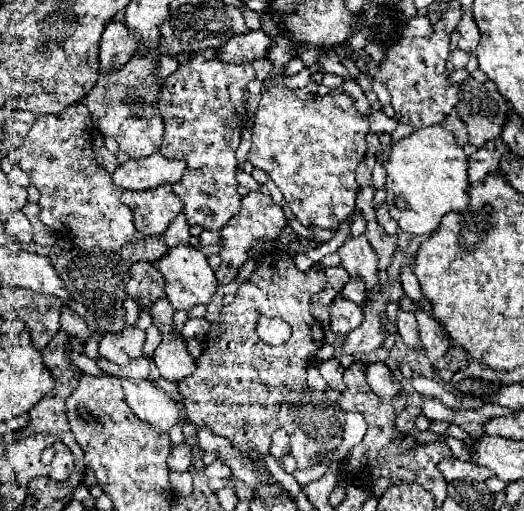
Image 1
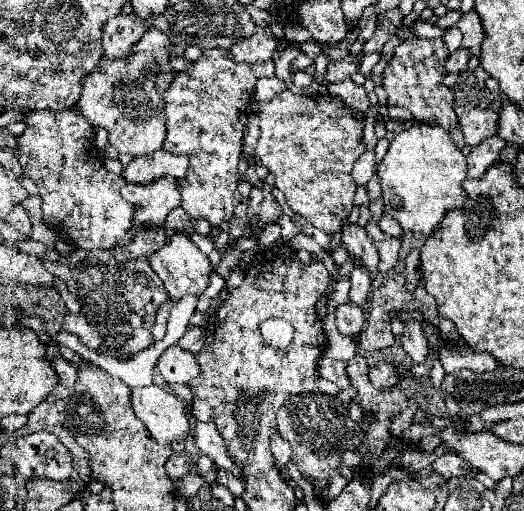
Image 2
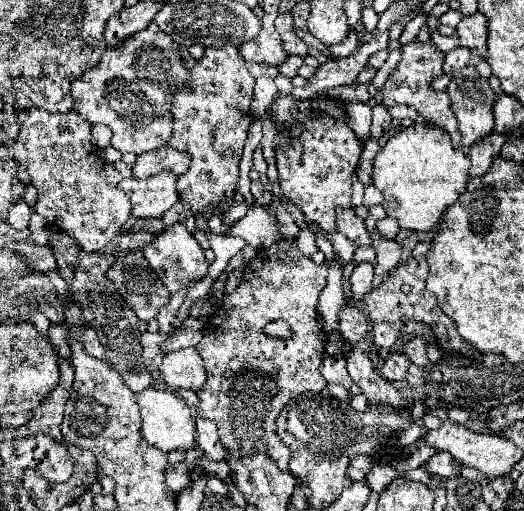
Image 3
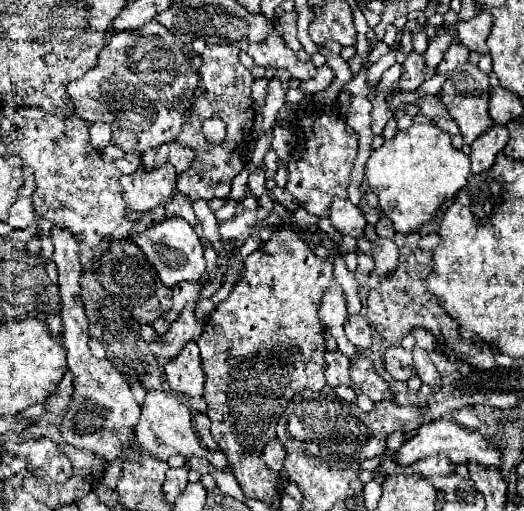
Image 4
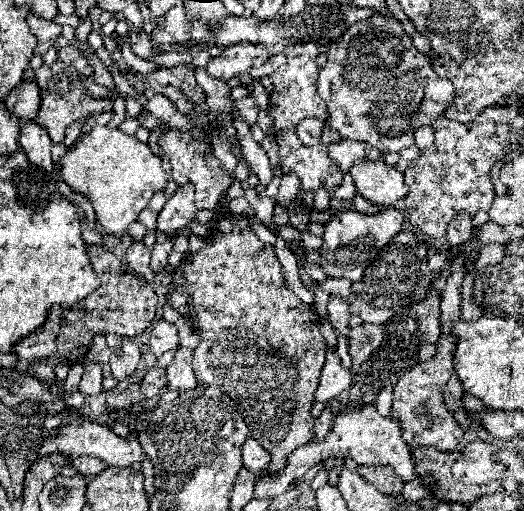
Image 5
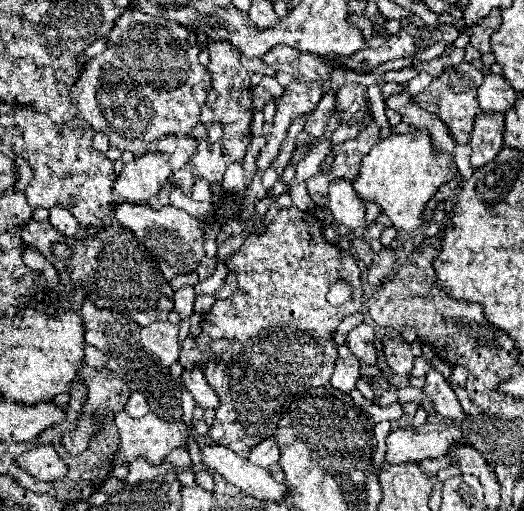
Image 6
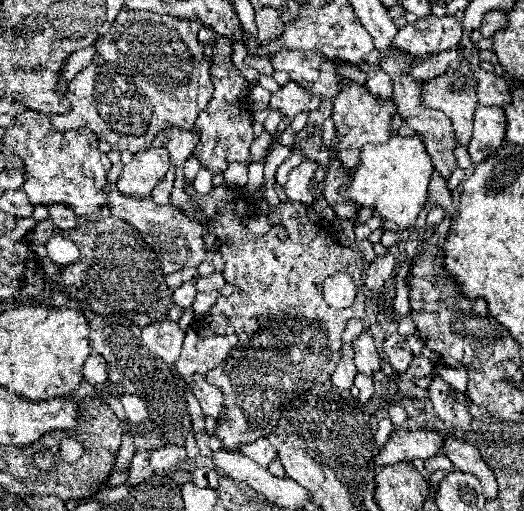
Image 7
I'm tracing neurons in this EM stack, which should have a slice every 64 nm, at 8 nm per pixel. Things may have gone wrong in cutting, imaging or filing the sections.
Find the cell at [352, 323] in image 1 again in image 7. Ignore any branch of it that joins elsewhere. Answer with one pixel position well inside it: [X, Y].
[367, 360]

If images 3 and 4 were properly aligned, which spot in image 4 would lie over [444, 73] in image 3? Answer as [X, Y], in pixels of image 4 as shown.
[444, 73]

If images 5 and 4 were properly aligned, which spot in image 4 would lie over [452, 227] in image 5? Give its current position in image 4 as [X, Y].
[71, 227]

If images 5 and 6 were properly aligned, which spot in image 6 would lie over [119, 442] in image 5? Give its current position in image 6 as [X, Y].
[404, 442]

